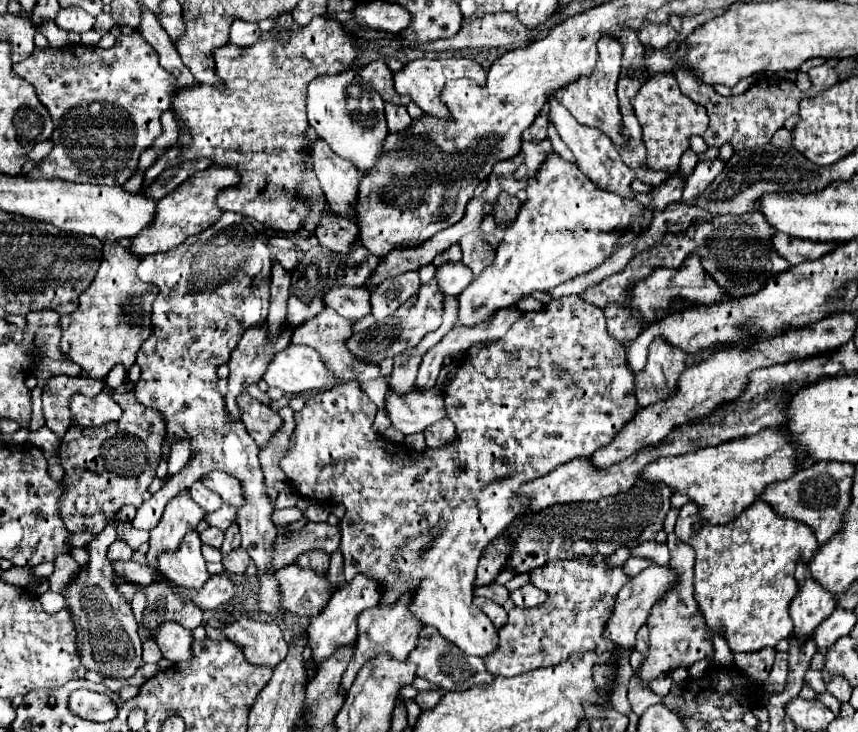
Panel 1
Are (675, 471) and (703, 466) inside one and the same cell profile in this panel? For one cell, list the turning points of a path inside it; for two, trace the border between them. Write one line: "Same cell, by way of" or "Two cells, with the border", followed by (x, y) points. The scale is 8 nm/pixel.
Same cell, by way of (689, 476)

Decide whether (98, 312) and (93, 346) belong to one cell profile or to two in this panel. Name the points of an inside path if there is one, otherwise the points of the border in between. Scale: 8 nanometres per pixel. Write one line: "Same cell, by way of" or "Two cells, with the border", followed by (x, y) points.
Same cell, by way of (92, 346)

